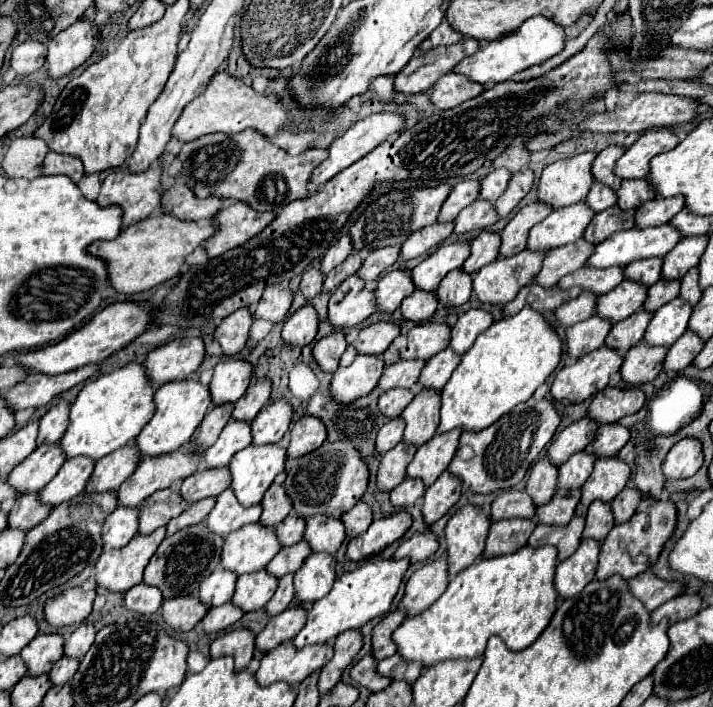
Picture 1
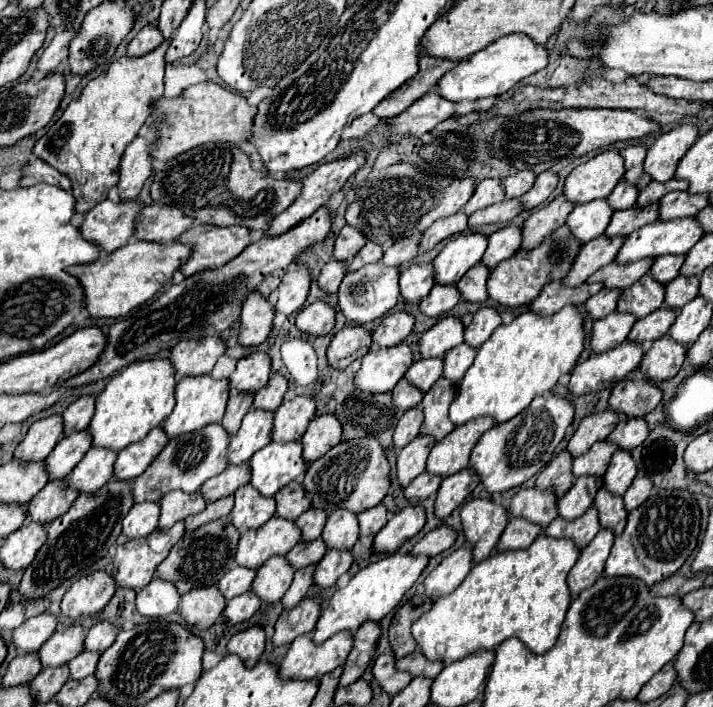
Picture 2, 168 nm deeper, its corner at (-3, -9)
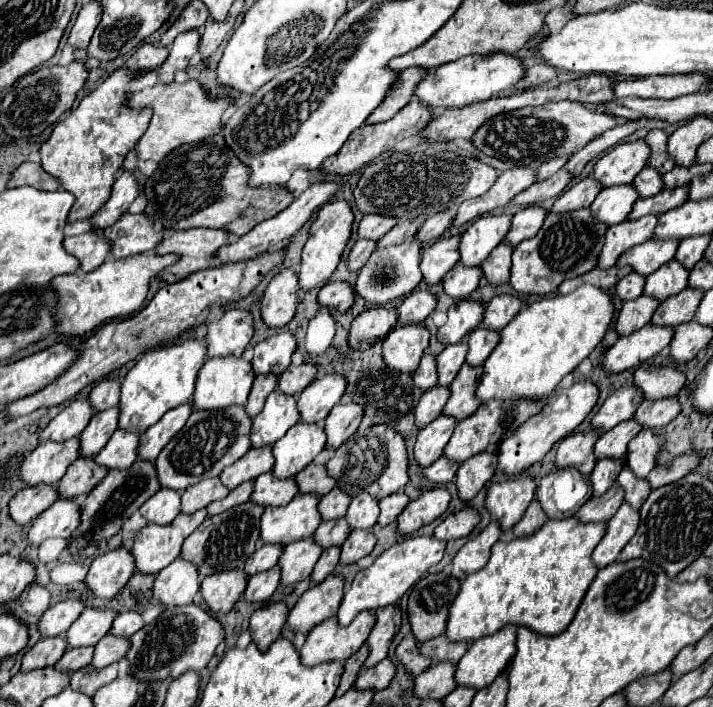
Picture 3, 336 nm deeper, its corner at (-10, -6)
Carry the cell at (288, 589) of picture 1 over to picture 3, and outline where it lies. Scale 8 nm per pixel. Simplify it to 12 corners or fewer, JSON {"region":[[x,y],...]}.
{"region":[[340,547],[322,551],[310,575],[312,585],[322,583],[338,565]]}

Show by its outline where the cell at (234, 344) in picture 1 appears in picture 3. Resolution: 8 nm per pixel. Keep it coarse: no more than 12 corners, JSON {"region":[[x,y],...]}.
{"region":[[296,273],[274,275],[260,303],[268,327],[284,327],[296,313]]}

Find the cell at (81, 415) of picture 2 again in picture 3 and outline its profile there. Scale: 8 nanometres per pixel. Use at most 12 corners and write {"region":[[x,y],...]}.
{"region":[[104,379],[92,387],[94,413],[116,407],[120,381]]}

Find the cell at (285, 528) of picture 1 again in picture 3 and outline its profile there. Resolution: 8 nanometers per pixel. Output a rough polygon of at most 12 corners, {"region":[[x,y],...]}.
{"region":[[332,489],[318,503],[322,521],[346,515],[350,497]]}

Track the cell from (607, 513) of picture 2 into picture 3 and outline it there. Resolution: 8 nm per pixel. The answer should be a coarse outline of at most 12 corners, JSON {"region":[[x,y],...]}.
{"region":[[628,467],[616,483],[624,489],[624,501],[636,511],[650,495],[646,479],[636,479]]}

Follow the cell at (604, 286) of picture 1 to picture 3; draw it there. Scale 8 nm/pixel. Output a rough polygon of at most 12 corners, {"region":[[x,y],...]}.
{"region":[[678,241],[640,243],[616,265],[642,277],[654,273],[676,253]]}

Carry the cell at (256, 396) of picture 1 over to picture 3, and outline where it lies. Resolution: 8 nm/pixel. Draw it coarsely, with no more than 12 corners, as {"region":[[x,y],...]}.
{"region":[[290,365],[278,377],[278,391],[298,395],[316,377],[316,367]]}

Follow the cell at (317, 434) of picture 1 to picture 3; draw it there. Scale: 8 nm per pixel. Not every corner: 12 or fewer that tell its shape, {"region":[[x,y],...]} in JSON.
{"region":[[334,405],[326,449],[338,449],[360,425],[362,407]]}

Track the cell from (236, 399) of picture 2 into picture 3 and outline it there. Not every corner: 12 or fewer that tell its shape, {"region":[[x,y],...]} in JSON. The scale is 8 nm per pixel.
{"region":[[258,375],[244,405],[248,417],[262,411],[276,389],[276,375]]}

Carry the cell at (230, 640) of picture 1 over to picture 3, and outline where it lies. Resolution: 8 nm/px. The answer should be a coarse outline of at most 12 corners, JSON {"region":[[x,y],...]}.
{"region":[[264,605],[252,613],[250,635],[260,651],[280,637],[288,609]]}

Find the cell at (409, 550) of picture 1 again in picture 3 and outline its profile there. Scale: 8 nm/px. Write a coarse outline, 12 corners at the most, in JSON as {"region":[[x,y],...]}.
{"region":[[466,507],[436,529],[438,541],[468,537],[480,517]]}

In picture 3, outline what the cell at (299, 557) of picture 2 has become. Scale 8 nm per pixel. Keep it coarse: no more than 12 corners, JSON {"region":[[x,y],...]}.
{"region":[[346,519],[322,521],[314,541],[322,547],[340,547],[350,533]]}

